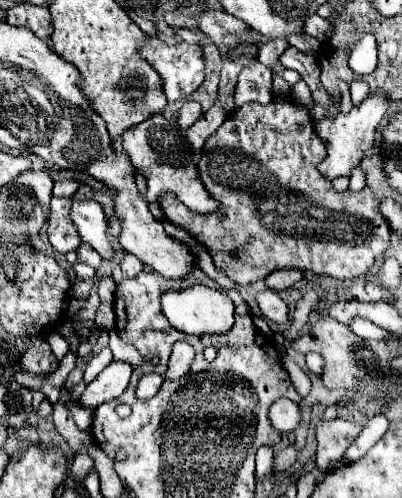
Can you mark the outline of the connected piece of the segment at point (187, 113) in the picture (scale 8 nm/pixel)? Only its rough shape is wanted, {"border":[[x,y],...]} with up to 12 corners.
{"border":[[185,102],[177,126],[187,132],[203,110],[199,102]]}

